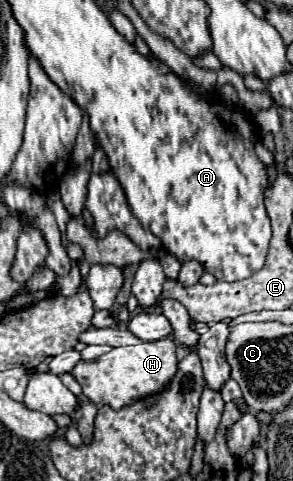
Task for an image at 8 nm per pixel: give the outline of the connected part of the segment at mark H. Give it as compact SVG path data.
M164 338L164 340L152 342L152 344L142 342L136 346L112 348L108 354L100 356L98 360L92 360L92 362L80 360L78 366L72 370L72 376L78 380L84 396L90 402L94 402L98 406L108 404L110 408L120 410L128 404L134 404L140 398L164 392L176 372L178 372L176 344L172 338Z

